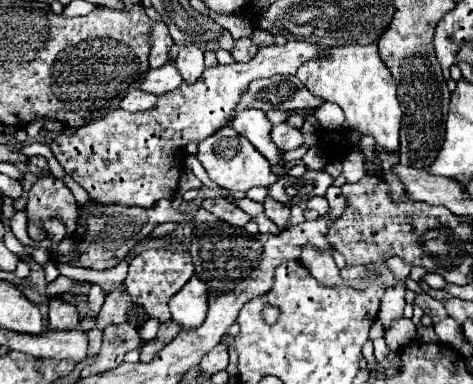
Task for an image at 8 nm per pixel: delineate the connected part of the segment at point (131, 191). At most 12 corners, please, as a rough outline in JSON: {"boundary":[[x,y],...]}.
{"boundary":[[259,48],[147,112],[113,110],[51,152],[103,204],[151,208],[182,151],[223,128],[251,80],[325,48]]}

